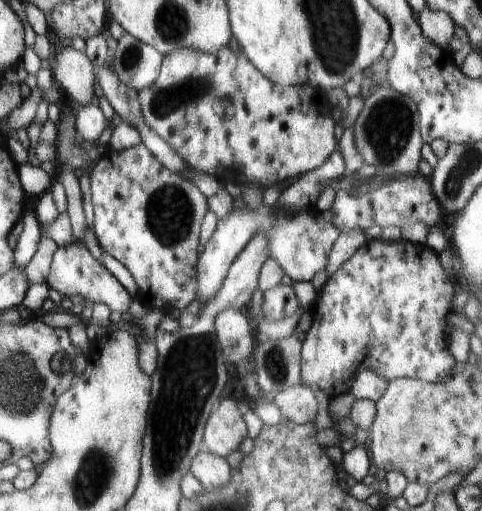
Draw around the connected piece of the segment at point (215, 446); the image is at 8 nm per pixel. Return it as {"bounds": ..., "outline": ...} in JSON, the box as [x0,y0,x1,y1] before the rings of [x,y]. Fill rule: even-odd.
{"bounds":[204,396,246,458],"outline":[[[224,396],[206,425],[204,450],[226,458],[228,454],[240,450],[245,440],[244,436],[246,426],[238,410],[238,404],[232,400],[232,396]]]}

